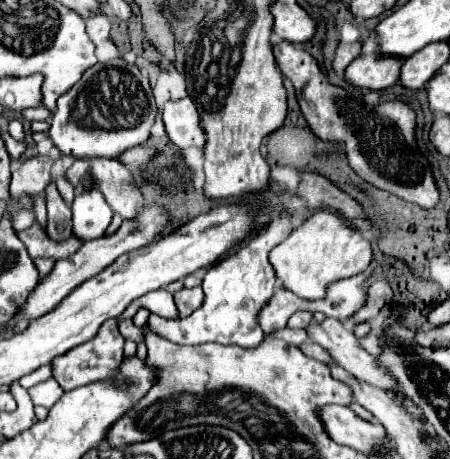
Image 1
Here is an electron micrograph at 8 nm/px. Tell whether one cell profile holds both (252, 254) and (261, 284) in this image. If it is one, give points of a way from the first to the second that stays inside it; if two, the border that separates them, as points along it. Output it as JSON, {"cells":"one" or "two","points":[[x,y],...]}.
{"cells":"one","points":[[252,271]]}

